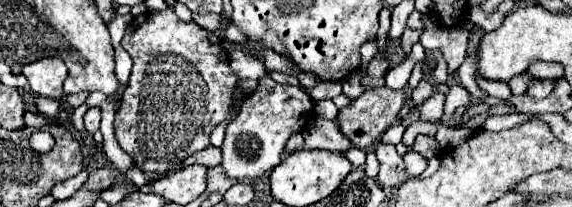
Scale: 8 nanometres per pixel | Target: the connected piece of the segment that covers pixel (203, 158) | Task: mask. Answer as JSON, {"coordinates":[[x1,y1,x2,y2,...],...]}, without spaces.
{"coordinates":[[206,147,206,149,190,155,190,159,186,159,182,167,192,165,192,163,202,163,206,167,214,167,214,165,220,163,220,149,218,147]]}

